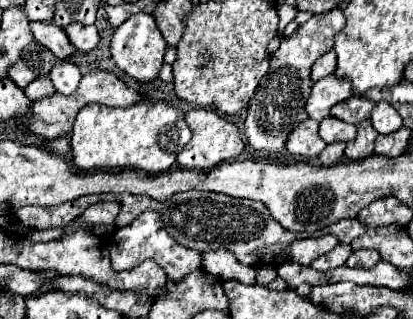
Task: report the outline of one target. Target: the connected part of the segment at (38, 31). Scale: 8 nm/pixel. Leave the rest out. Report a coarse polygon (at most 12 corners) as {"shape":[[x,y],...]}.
{"shape":[[33,21],[35,39],[53,51],[67,59],[77,49],[59,25]]}

